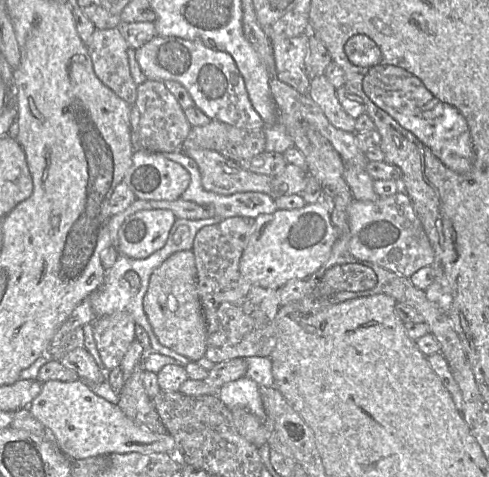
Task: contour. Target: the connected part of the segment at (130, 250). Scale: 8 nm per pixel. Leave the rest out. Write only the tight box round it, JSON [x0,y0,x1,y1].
[118,209,176,259]

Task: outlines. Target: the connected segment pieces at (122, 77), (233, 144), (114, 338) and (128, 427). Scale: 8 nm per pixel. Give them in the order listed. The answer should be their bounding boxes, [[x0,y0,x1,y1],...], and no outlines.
[[87,27,137,105],[181,119,265,161],[93,311,136,370],[29,379,177,460]]

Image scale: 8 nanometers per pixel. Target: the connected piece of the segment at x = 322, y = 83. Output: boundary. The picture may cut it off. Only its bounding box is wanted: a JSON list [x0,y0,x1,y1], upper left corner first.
[307,74,356,132]

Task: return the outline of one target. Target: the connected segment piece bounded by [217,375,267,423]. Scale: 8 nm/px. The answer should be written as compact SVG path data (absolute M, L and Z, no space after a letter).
M246 375L224 384L217 391L220 400L229 408L244 408L256 415L261 422L267 423L259 385Z

